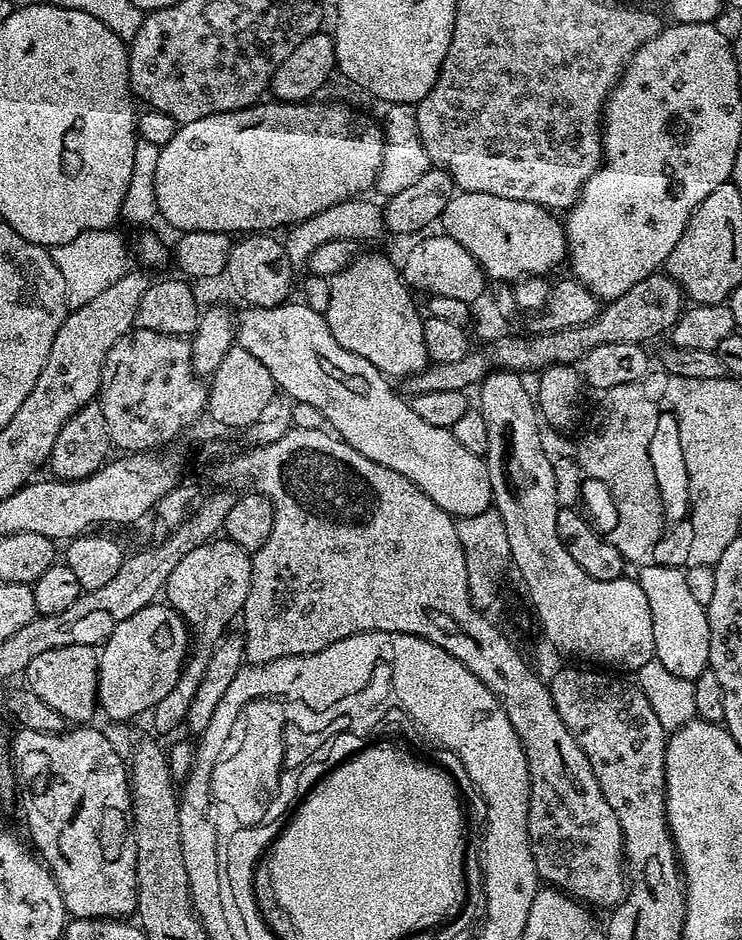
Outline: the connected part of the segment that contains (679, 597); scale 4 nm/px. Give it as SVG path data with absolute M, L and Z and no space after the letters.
M656 564L652 572L653 584L649 583L646 591L650 602L650 618L654 622L655 659L660 660L670 674L694 682L698 674L709 671L710 622L707 607L690 595L683 567Z

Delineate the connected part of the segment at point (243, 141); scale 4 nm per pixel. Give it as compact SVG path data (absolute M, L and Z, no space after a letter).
M257 102L242 110L234 110L233 112L223 112L222 114L210 114L206 118L198 118L198 122L186 122L177 127L174 138L170 138L170 142L166 142L166 146L160 148L158 154L158 170L154 170L154 194L156 195L156 210L159 219L165 220L172 228L180 228L181 233L185 232L226 232L229 234L268 234L272 228L283 229L285 226L298 224L310 218L312 215L318 214L327 207L334 206L340 200L348 200L352 197L359 197L361 194L367 193L367 188L371 189L376 183L376 175L380 172L382 166L382 158L384 157L384 129L379 123L376 124L364 112L355 112L352 108L347 108L344 104L316 104L317 102L305 102L302 104L285 104L283 102L271 102L272 104L264 104L265 102Z

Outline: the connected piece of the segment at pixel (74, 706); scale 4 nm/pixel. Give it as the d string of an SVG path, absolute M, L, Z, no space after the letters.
M90 645L62 646L39 654L22 673L23 679L28 679L26 688L33 691L69 725L84 726L89 723L92 715L97 715L98 701L98 666L100 658L95 647Z

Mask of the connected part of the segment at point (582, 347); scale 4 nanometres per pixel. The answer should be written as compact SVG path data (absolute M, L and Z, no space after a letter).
M657 270L652 275L642 278L642 282L634 282L626 294L607 301L601 307L599 314L582 326L570 326L553 332L538 332L528 336L506 336L500 334L491 343L485 343L482 348L470 350L458 362L429 363L421 372L413 376L403 377L403 391L409 397L418 394L430 394L433 390L458 390L468 392L473 386L478 386L488 375L497 369L506 372L539 374L545 368L556 364L575 365L583 361L584 355L594 346L602 346L605 342L634 342L647 345L648 340L667 333L676 325L686 297L680 287L663 271Z

